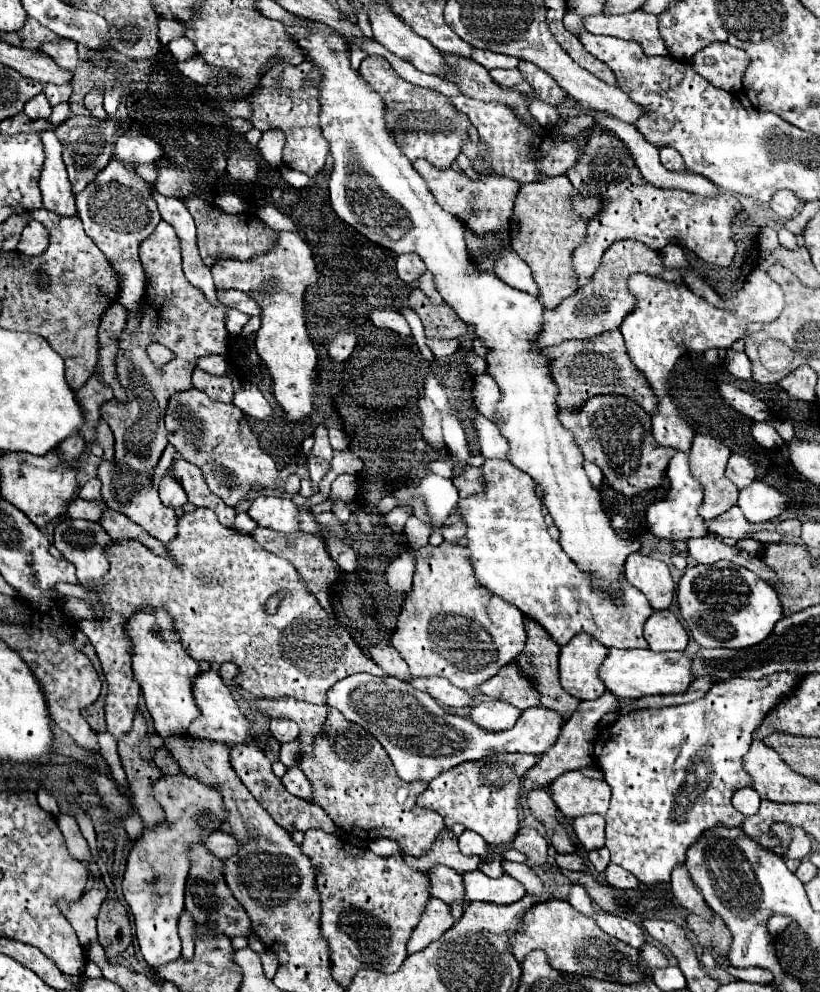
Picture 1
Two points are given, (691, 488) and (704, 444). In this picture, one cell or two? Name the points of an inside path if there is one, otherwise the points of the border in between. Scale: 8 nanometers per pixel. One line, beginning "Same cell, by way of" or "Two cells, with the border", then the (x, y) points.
Two cells, with the border (689, 452), (691, 473), (695, 479), (698, 479), (704, 485), (703, 504), (699, 507), (698, 512), (706, 520)

